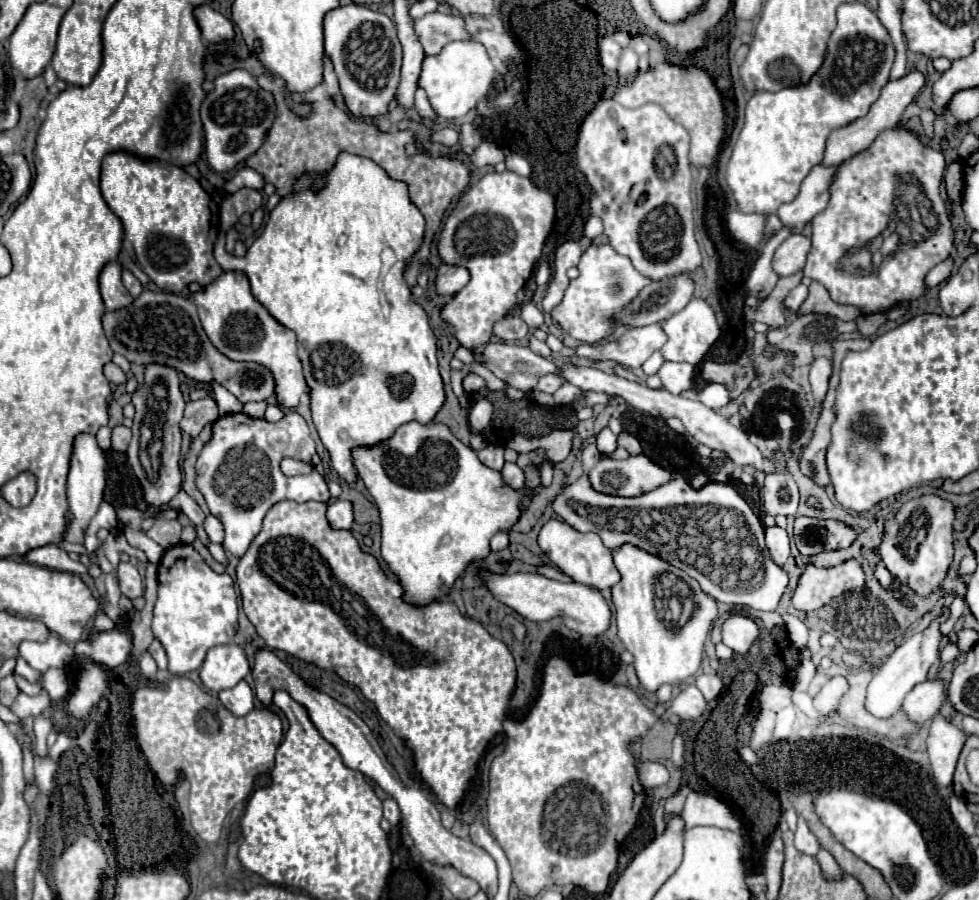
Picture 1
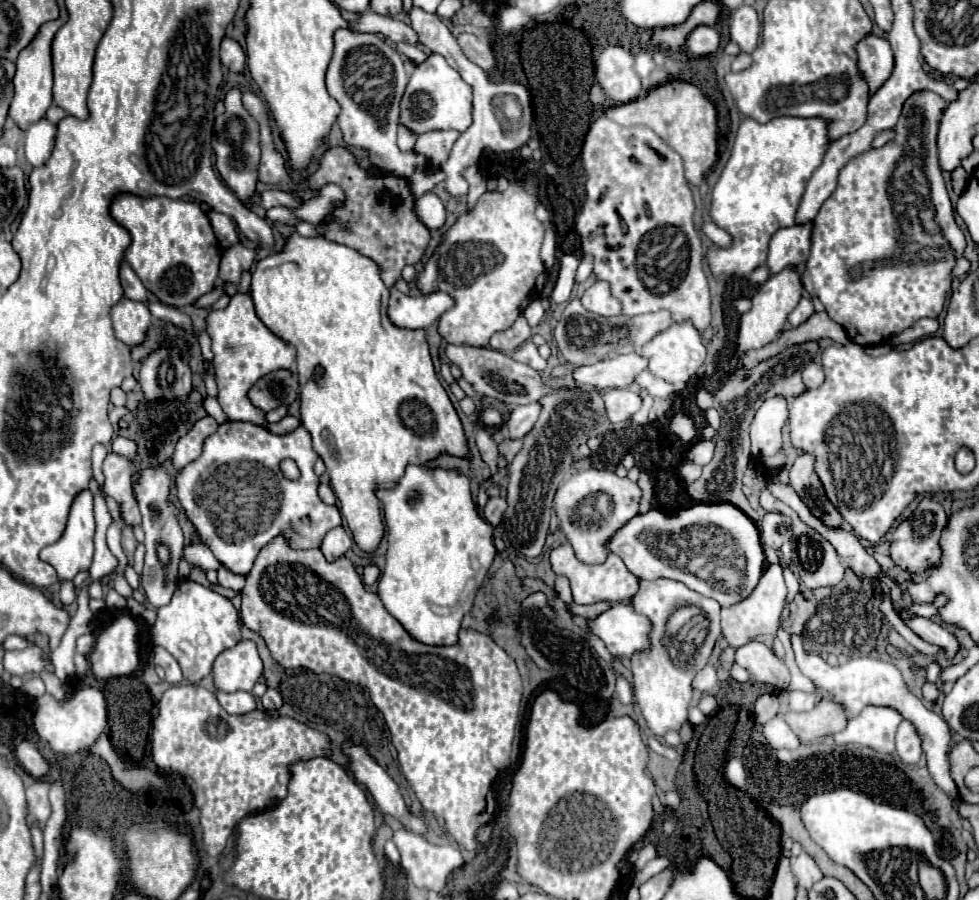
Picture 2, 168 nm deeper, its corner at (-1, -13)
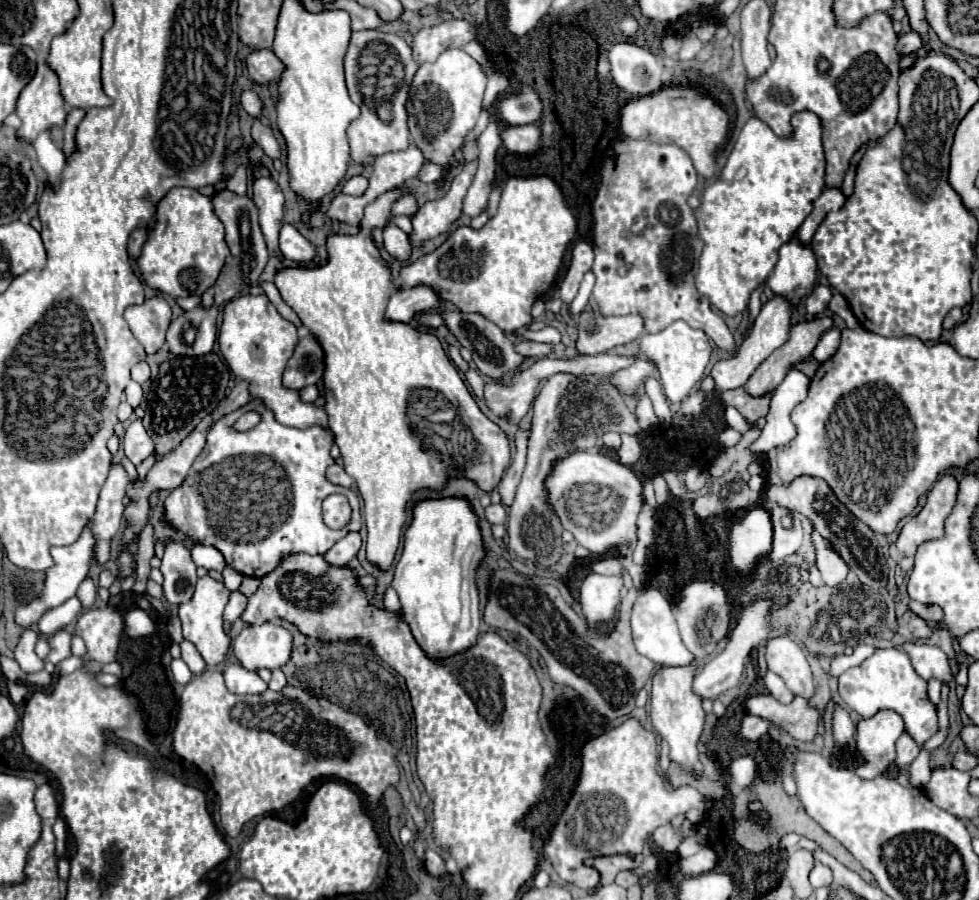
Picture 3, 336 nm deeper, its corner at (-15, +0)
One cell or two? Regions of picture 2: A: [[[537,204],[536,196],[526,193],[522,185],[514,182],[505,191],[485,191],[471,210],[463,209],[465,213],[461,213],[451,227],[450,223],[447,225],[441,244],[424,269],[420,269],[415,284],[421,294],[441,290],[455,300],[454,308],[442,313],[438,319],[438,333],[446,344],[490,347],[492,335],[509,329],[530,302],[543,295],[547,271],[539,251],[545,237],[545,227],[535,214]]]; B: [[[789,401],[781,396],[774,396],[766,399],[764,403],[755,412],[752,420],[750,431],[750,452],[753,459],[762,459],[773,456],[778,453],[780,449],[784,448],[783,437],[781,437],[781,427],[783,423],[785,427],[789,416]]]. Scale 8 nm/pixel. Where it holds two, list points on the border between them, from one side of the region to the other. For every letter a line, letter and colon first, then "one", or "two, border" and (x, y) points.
A: one
B: one

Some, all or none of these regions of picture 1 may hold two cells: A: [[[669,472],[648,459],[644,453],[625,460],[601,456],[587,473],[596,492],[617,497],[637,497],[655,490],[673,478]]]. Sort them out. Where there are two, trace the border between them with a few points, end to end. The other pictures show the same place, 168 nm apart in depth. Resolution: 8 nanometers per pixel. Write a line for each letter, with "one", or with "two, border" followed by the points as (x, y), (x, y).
A: one

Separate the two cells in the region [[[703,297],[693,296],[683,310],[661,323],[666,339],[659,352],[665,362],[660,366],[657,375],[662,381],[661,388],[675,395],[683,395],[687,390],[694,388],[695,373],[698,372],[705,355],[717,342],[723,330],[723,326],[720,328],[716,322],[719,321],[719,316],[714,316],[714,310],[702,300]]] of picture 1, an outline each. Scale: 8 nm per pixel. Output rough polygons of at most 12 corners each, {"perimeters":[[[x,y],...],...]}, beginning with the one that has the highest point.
{"perimeters":[[[693,296],[661,323],[664,361],[698,368],[723,326]],[[665,360],[662,389],[683,395],[694,388],[695,366]]]}

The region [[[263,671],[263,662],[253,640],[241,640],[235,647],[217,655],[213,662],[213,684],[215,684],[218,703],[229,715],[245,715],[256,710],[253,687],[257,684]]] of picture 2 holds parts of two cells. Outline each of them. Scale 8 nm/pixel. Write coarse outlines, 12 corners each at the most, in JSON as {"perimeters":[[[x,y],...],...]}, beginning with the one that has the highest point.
{"perimeters":[[[253,640],[213,662],[216,691],[252,692],[263,671]],[[216,691],[218,703],[229,715],[256,710],[255,696],[248,691]]]}

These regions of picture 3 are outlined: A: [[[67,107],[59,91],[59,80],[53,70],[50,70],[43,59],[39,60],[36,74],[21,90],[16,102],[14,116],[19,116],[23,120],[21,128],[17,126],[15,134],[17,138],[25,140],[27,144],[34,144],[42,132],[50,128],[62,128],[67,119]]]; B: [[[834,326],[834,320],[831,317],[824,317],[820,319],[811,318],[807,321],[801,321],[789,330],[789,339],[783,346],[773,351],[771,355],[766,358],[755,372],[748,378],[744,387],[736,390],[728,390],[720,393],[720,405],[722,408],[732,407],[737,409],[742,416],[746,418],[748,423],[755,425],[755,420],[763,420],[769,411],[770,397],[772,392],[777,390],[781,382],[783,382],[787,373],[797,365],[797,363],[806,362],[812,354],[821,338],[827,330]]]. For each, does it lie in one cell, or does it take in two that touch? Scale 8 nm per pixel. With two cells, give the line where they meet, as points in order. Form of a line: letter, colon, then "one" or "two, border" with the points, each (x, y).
A: one
B: two, border (744, 387), (750, 395), (768, 394), (770, 396)

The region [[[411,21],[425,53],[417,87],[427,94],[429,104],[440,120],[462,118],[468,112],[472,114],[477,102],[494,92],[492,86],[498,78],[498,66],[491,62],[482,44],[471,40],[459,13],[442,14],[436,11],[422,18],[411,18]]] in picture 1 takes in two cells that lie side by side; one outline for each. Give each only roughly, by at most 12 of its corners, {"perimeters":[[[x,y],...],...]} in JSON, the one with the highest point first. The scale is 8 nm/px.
{"perimeters":[[[459,13],[411,18],[425,55],[470,38]],[[474,40],[425,55],[417,87],[438,119],[474,112],[498,66]]]}

